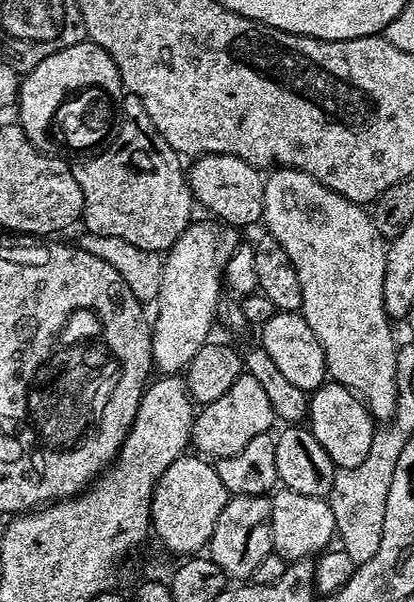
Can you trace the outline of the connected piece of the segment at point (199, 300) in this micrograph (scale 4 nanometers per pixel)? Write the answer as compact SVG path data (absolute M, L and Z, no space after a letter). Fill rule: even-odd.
M219 221L208 222L212 223L189 223L182 237L174 241L174 245L162 259L162 285L154 300L156 319L154 315L152 323L152 366L160 375L180 375L190 365L190 361L194 361L194 353L198 353L198 349L202 349L209 342L211 335L208 334L216 323L216 307L222 301L220 287L222 291L224 266L242 243L241 232L237 228Z

